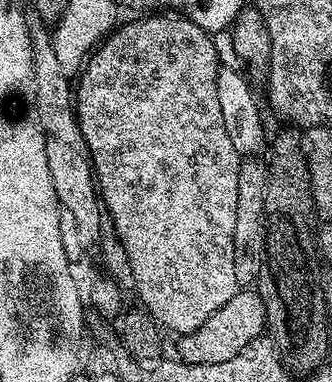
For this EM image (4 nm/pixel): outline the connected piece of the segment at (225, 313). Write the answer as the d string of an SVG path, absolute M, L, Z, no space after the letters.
M243 287L238 293L225 303L225 307L213 311L201 327L192 333L184 333L178 338L179 353L178 360L184 361L186 365L208 365L209 363L225 363L233 359L233 355L241 355L253 339L264 336L267 328L267 316L265 315L265 303L261 295L254 288Z

